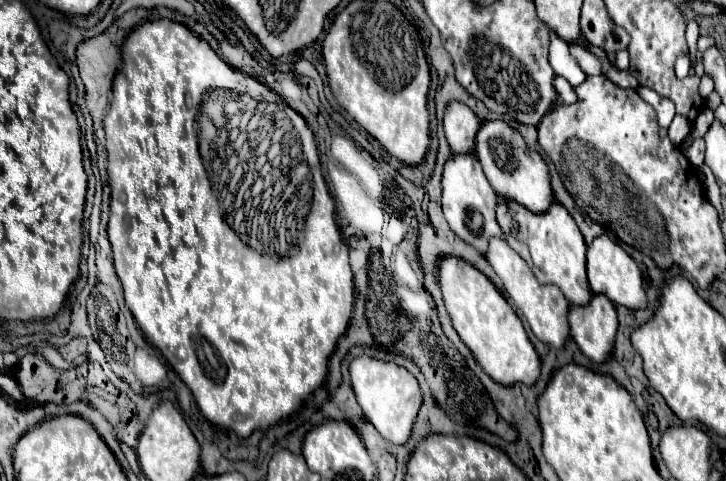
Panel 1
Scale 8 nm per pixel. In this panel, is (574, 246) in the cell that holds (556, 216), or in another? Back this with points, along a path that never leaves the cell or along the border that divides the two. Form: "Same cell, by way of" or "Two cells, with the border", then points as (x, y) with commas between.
Same cell, by way of (563, 231)

